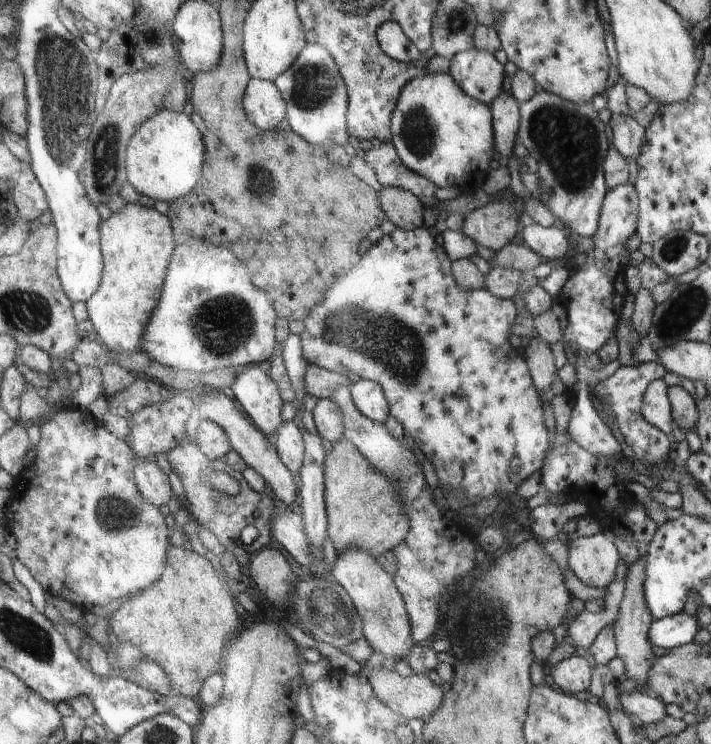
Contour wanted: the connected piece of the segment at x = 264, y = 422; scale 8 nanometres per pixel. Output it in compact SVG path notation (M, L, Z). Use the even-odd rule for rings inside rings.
M258 366L246 368L231 386L234 398L264 435L274 434L284 424L280 410L285 403L272 376Z

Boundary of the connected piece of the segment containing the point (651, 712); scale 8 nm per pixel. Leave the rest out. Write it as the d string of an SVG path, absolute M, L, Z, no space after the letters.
M635 689L632 693L618 690L620 706L630 715L640 728L648 724L658 724L667 714L665 704L654 694Z

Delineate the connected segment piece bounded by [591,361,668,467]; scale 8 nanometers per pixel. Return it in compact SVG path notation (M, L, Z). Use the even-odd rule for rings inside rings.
M648 361L634 367L621 366L611 374L610 378L601 380L602 382L597 380L591 385L592 395L598 395L616 414L618 428L623 436L624 444L628 444L634 450L634 454L644 460L645 467L660 464L668 456L668 438L666 438L666 434L662 434L657 426L652 426L652 424L646 422L645 415L641 411L641 402L644 400L646 389L654 384L654 380L666 375L666 372L667 370L665 366L662 366L662 363Z

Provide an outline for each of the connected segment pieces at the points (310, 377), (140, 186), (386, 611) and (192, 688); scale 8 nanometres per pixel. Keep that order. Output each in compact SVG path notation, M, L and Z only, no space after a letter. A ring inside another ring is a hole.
M308 364L304 374L304 388L308 395L318 399L330 399L338 389L338 386L350 383L341 374L326 370L320 366Z
M178 84L172 90L172 94L165 96L166 110L160 110L156 116L152 116L150 120L144 122L138 128L138 132L132 137L129 144L128 157L129 182L142 195L150 196L150 198L155 200L166 200L171 203L188 196L200 184L207 164L207 146L205 135L202 134L197 123L194 122L192 115L186 112L189 104L186 86Z
M354 547L344 550L337 554L337 559L330 569L329 577L342 586L350 596L363 622L363 637L368 640L374 651L384 654L385 658L406 659L414 644L412 620L409 618L408 608L404 606L404 596L401 592L398 592L397 584L392 582L390 574L378 564L377 559L374 559L368 551L362 550L362 548Z
M176 544L170 547L170 562L162 578L152 588L142 592L121 605L113 615L109 629L120 640L134 642L136 646L140 646L150 659L165 667L172 676L179 694L190 696L190 698L201 698L206 681L220 672L222 650L226 642L230 640L230 636L234 636L234 630L238 624L232 596L222 588L222 582L212 562L208 562L208 559L198 552Z

